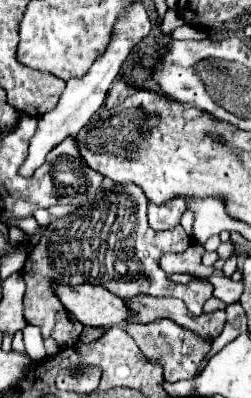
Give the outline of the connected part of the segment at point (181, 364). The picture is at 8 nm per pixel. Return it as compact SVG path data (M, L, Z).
M154 320L150 324L128 324L126 332L134 338L134 342L144 352L146 358L162 364L166 382L178 382L178 380L194 378L194 374L198 370L198 364L202 362L202 358L210 350L210 342L202 340L198 334L178 326L172 320Z

